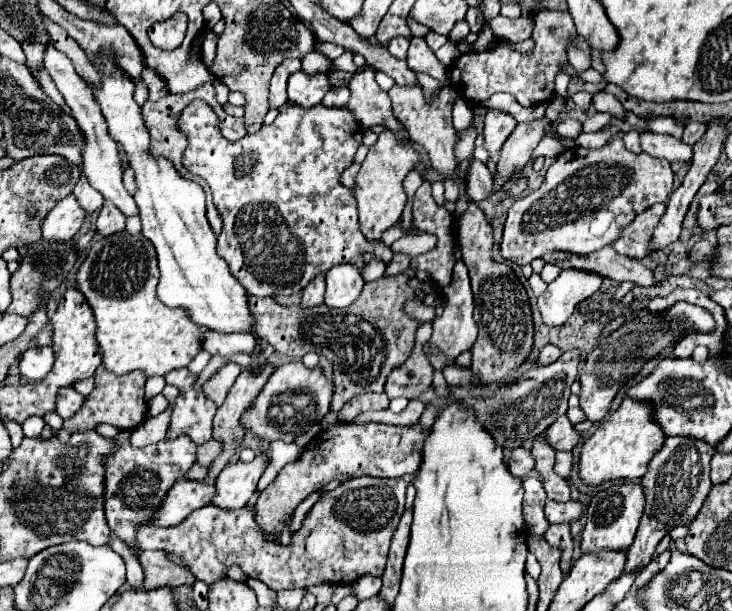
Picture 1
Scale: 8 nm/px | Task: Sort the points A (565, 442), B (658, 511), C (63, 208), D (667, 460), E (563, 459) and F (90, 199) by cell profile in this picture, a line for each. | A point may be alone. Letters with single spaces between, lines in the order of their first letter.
A
B D
C
E
F

